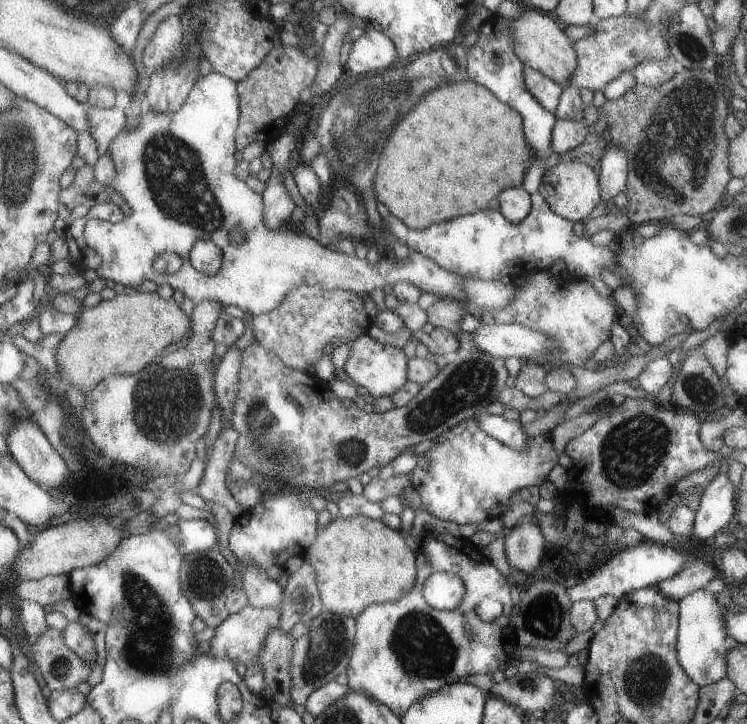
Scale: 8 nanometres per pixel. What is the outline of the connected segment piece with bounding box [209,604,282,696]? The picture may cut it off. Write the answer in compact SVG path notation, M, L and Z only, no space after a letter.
M249 604L243 610L229 615L225 622L219 624L210 640L209 652L213 656L245 666L245 682L249 690L252 690L253 694L257 694L257 696L261 695L263 684L265 684L265 668L263 668L259 656L263 646L265 646L269 632L279 628L281 617L282 610L279 610L279 608L255 608Z

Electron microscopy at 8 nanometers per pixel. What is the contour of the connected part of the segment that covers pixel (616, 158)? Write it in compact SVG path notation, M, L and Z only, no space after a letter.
M608 143L599 161L599 198L607 202L624 189L627 176L627 156L623 150L617 150L616 144Z

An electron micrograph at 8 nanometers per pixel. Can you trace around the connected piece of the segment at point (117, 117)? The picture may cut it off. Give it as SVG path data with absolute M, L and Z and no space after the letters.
M90 107L89 126L91 126L89 132L98 142L99 154L103 156L105 152L108 152L113 139L125 130L127 114L125 114L125 110L120 110L117 107L109 109Z

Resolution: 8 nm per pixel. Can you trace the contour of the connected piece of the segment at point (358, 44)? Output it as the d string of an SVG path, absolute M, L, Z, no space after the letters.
M366 28L357 40L352 43L347 66L353 74L359 72L373 72L387 68L395 60L395 44L383 36L382 32L373 32L373 28Z

